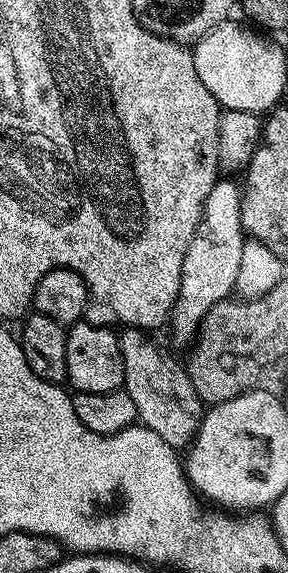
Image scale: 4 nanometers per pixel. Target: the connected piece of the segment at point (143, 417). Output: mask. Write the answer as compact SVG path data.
M127 327L118 335L126 378L124 389L136 405L141 426L152 429L152 433L158 434L170 447L189 448L194 442L198 424L202 422L204 404L185 366L177 363L164 348L157 347L150 338L140 327Z

